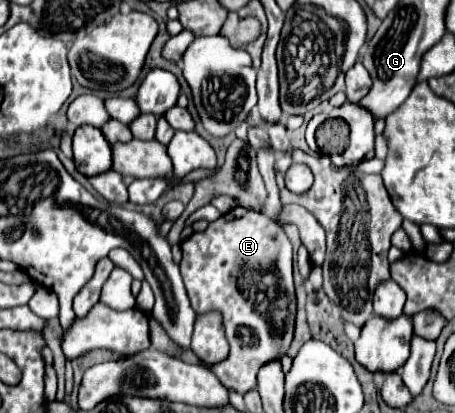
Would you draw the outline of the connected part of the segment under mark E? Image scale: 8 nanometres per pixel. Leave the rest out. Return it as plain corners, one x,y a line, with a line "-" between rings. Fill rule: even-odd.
233,208
223,214
219,220
211,222
203,232
193,232
187,240
181,242
181,276
191,300
191,306
197,314
219,310
225,320
225,332
231,346
229,358
215,364
211,370
219,382
239,394
247,394
257,386
257,372
261,366
273,360
281,360
293,340
295,330
295,292
293,292
293,258
291,242
283,228
267,218
261,212
247,208
-
279,268
289,268
289,276
281,274

